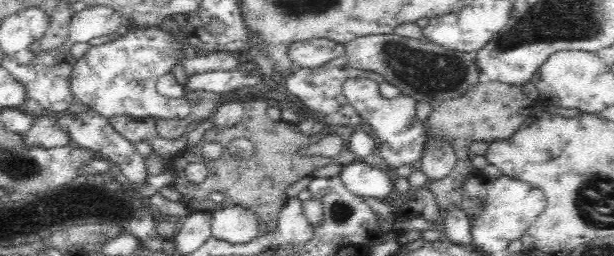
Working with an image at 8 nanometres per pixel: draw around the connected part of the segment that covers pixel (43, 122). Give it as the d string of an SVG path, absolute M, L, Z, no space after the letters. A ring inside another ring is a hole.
M54 113L34 117L31 128L24 134L25 142L29 144L29 147L52 149L71 145L71 137L67 129L63 129L57 120L58 115Z

